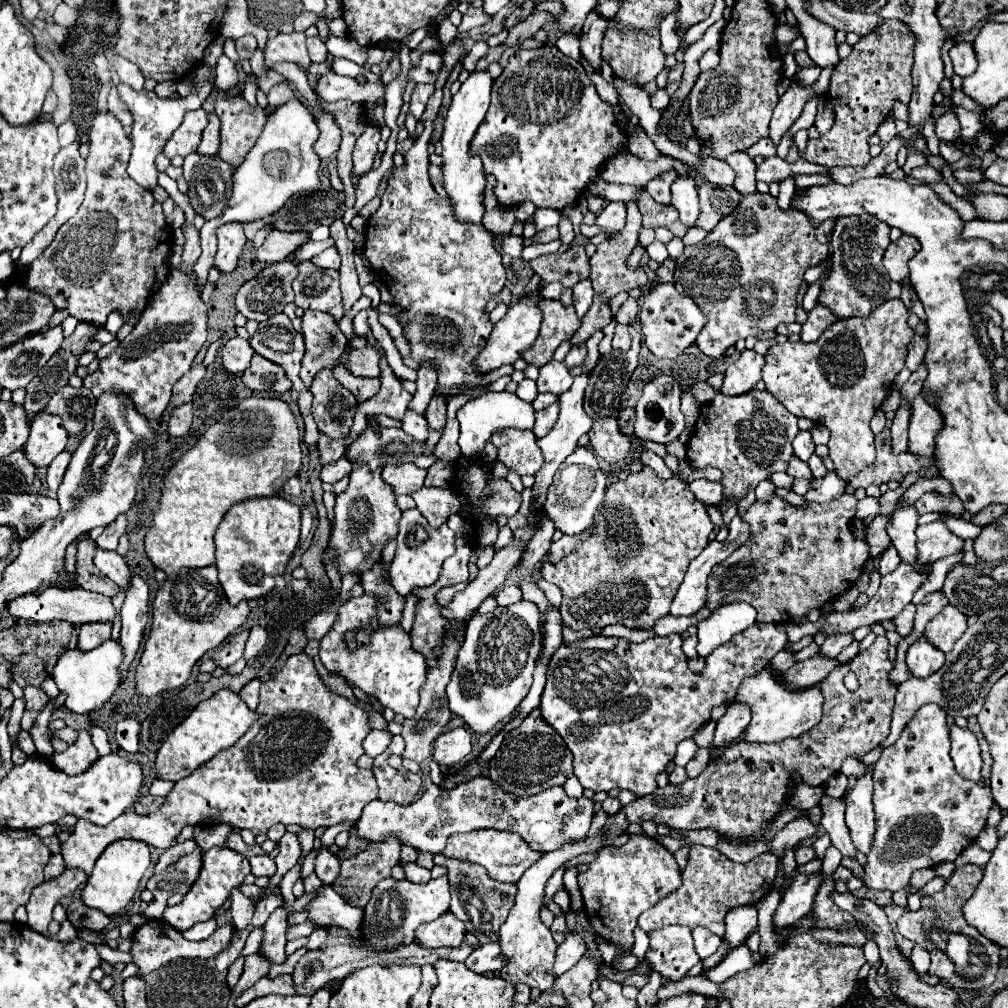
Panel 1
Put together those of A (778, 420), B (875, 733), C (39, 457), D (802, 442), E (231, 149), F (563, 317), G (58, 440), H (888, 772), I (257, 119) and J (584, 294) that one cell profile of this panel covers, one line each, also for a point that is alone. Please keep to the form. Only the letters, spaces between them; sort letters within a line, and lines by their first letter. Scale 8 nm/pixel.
A
B
C G
D
E I
F
H
J

